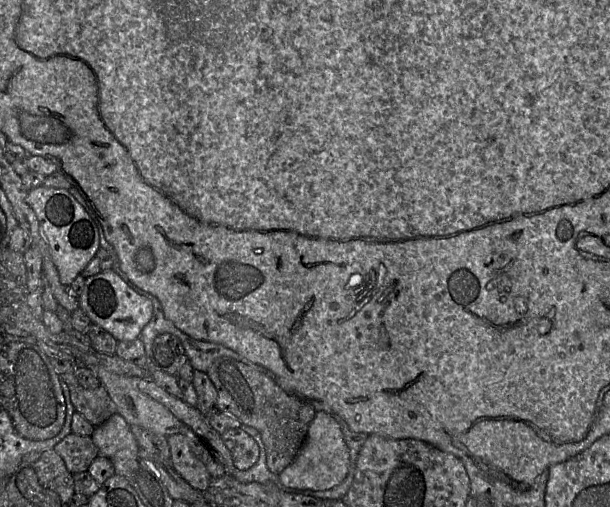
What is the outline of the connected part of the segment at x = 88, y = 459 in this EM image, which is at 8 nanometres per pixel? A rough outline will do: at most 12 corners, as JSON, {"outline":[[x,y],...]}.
{"outline":[[73,432],[55,452],[72,474],[85,472],[99,456],[91,437]]}

